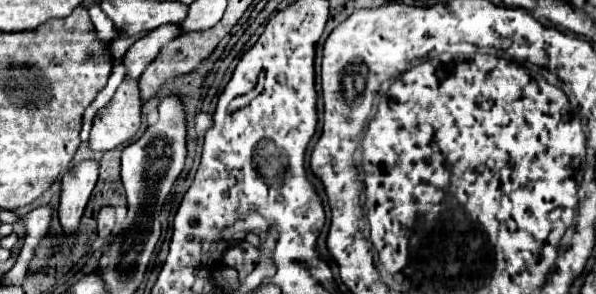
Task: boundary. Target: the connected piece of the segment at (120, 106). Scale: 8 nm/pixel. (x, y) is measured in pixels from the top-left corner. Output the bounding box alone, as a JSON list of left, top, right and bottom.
[90,81,142,153]

